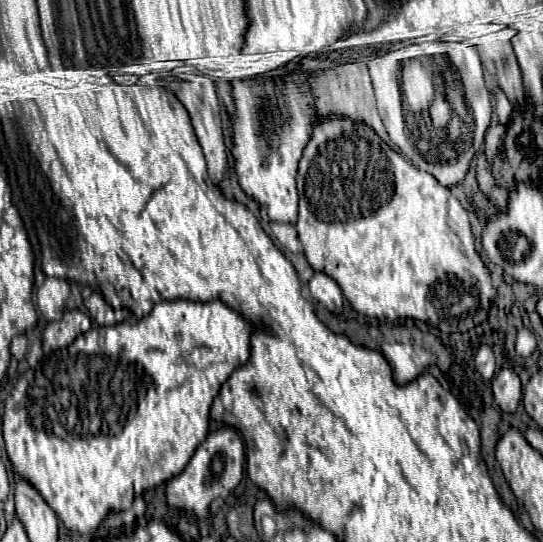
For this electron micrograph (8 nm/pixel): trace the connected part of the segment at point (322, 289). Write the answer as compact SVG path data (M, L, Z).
M321 271L315 273L309 283L309 293L315 301L319 301L321 305L325 305L327 309L331 311L341 311L343 309L343 293L339 289L339 285L329 277L329 275L323 275Z

